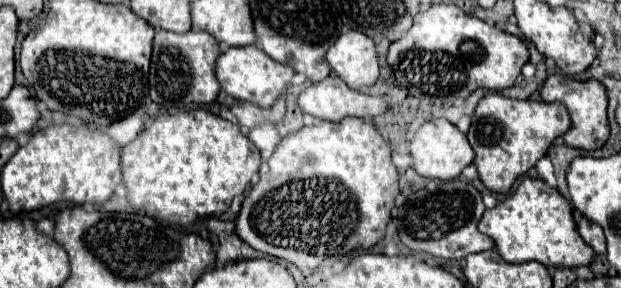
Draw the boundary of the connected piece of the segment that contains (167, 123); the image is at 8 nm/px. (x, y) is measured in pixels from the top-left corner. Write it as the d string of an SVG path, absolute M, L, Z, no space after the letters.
M195 109L181 115L159 115L137 135L137 139L121 149L123 183L127 187L131 207L179 227L191 227L203 217L225 213L231 207L233 197L243 193L251 183L253 175L259 171L259 165L259 149L245 133L241 133L239 125L233 125L205 109Z

